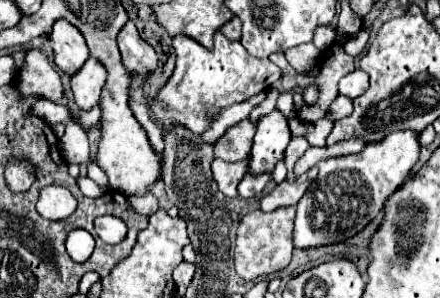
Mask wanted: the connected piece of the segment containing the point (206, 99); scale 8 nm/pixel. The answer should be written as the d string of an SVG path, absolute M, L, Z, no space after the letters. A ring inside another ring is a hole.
M221 32L215 34L213 50L195 44L195 40L187 40L185 36L173 38L173 50L175 70L149 106L151 118L165 132L169 132L173 126L183 126L193 134L201 134L211 124L211 108L225 108L245 102L251 96L269 90L281 78L281 70L271 60L247 54L241 42L233 42Z

